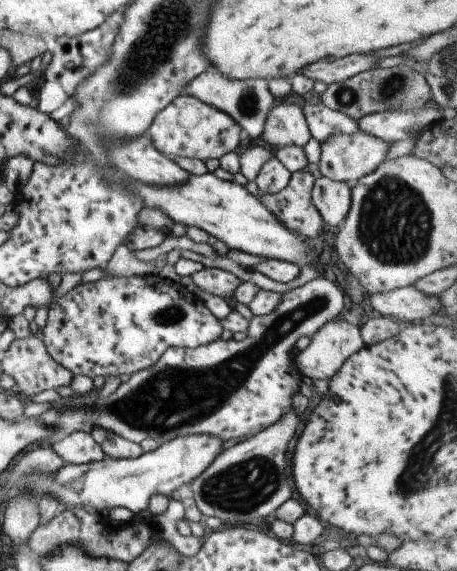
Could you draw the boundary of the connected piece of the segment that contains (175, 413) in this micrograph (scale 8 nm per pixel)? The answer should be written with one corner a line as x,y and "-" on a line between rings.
321,276
319,279
313,279
306,282
302,286
287,291
280,296
279,304
274,308
273,312
266,314
264,317
253,315
248,320
248,336
244,341
235,341
234,339
223,340
221,337
217,337
215,340
209,341
204,345
196,346
195,348
189,347
167,347
162,355
150,366
140,371
130,374
126,382
120,383
116,390
111,393
107,399
97,400
91,408
77,408
77,410
65,410
63,412
63,405
57,402
51,402
53,408
42,413
38,418
46,427
49,427
54,440
61,438
65,435
71,434
75,431
83,431
89,433
91,426
97,424
104,430
111,430
114,435
123,437
128,441
140,444
145,439
154,440
158,445
167,442
168,440
187,436
187,435
213,435
222,438
225,441
233,440
233,438
241,438
241,436
254,435
256,432
263,430
265,427
276,423
277,419
280,419
281,415
284,415
285,411
291,409
291,393
293,390
297,390
300,385
300,376
298,367
295,365
295,357
293,356
290,348
295,344
295,341
301,336
307,336
311,338
317,329
320,329
326,322
338,318
343,308
343,294
335,287
333,283

